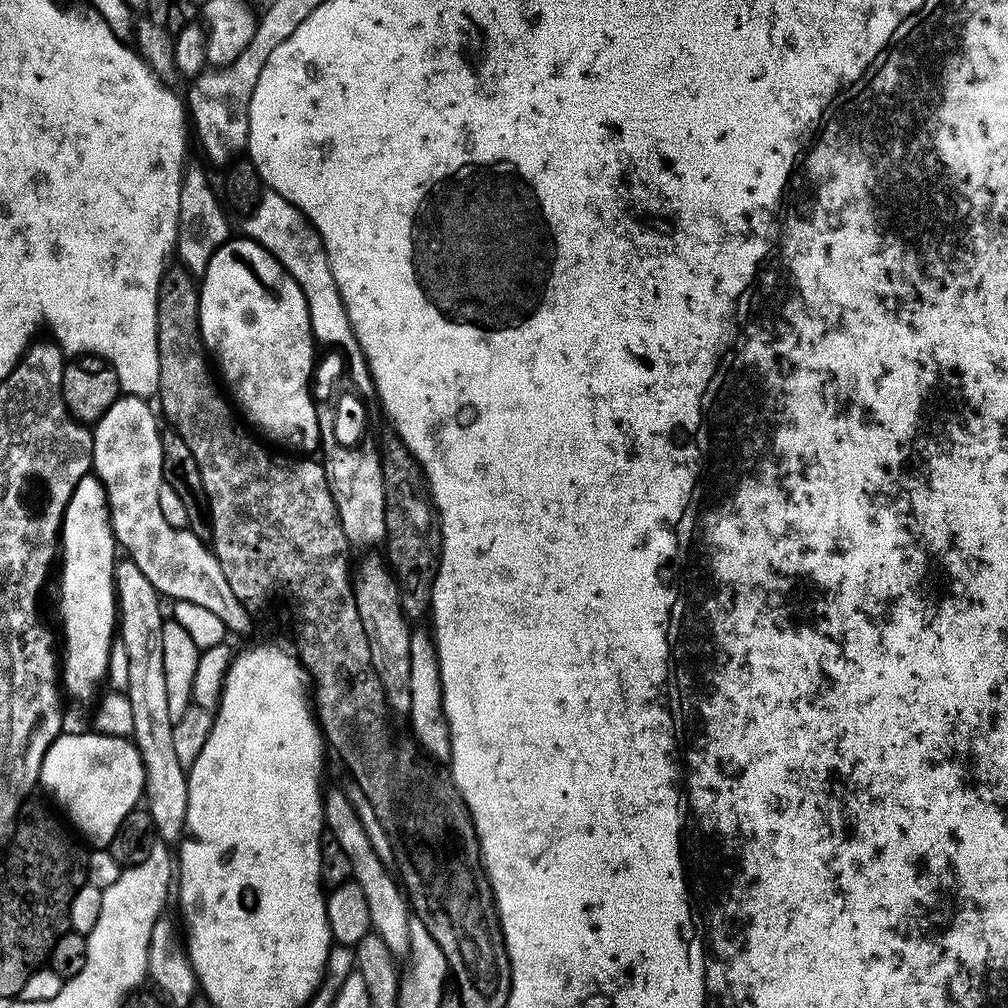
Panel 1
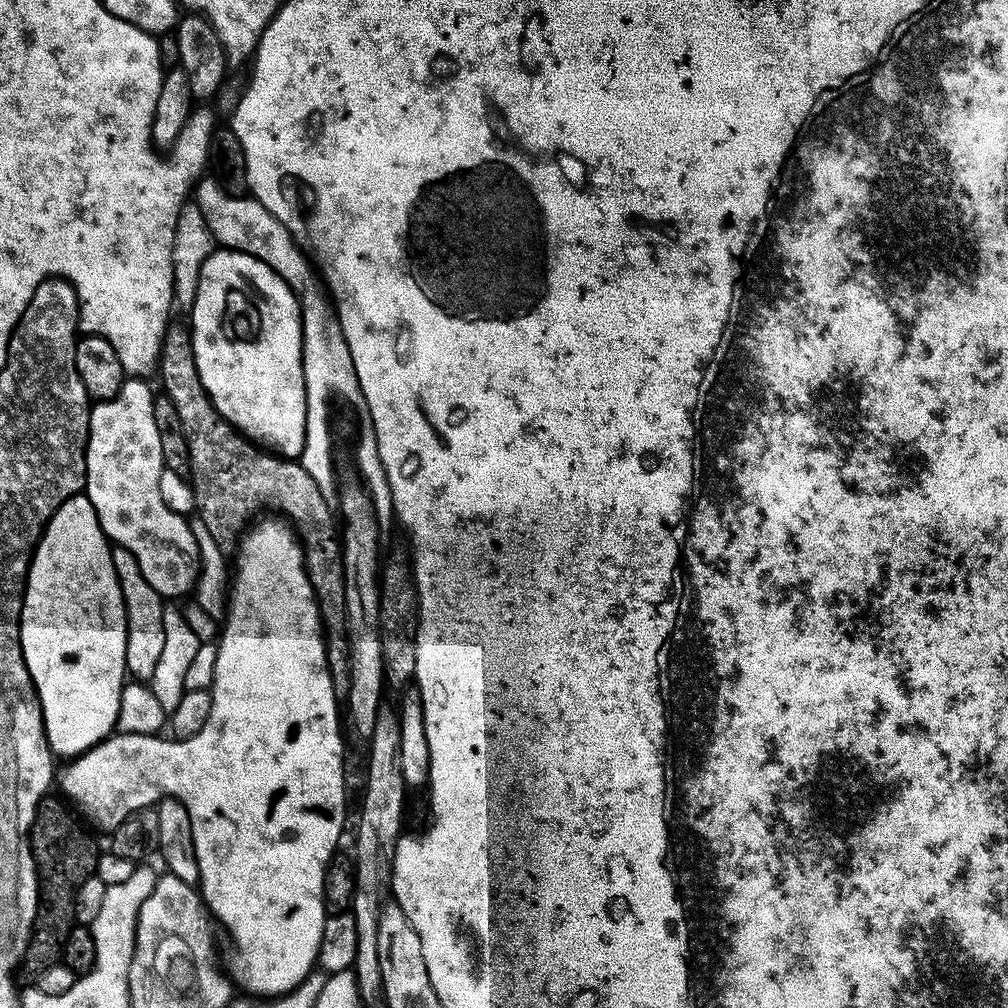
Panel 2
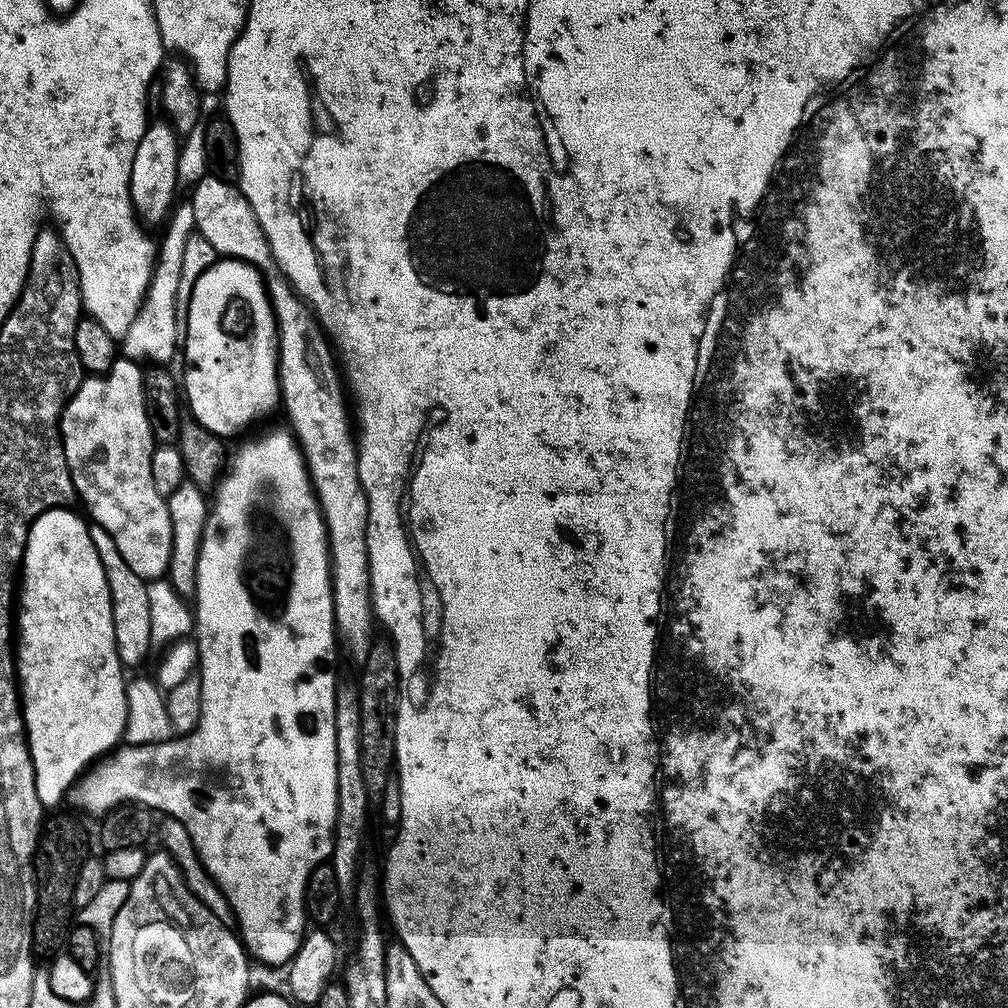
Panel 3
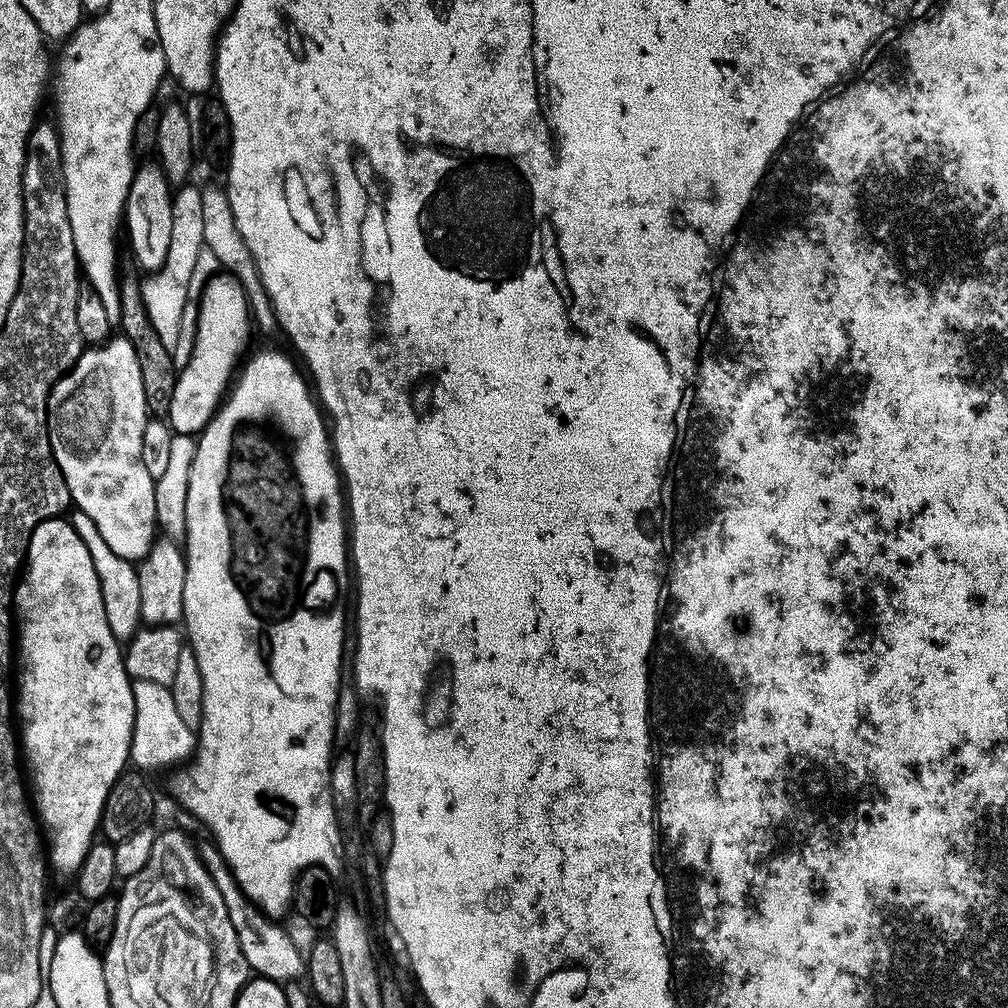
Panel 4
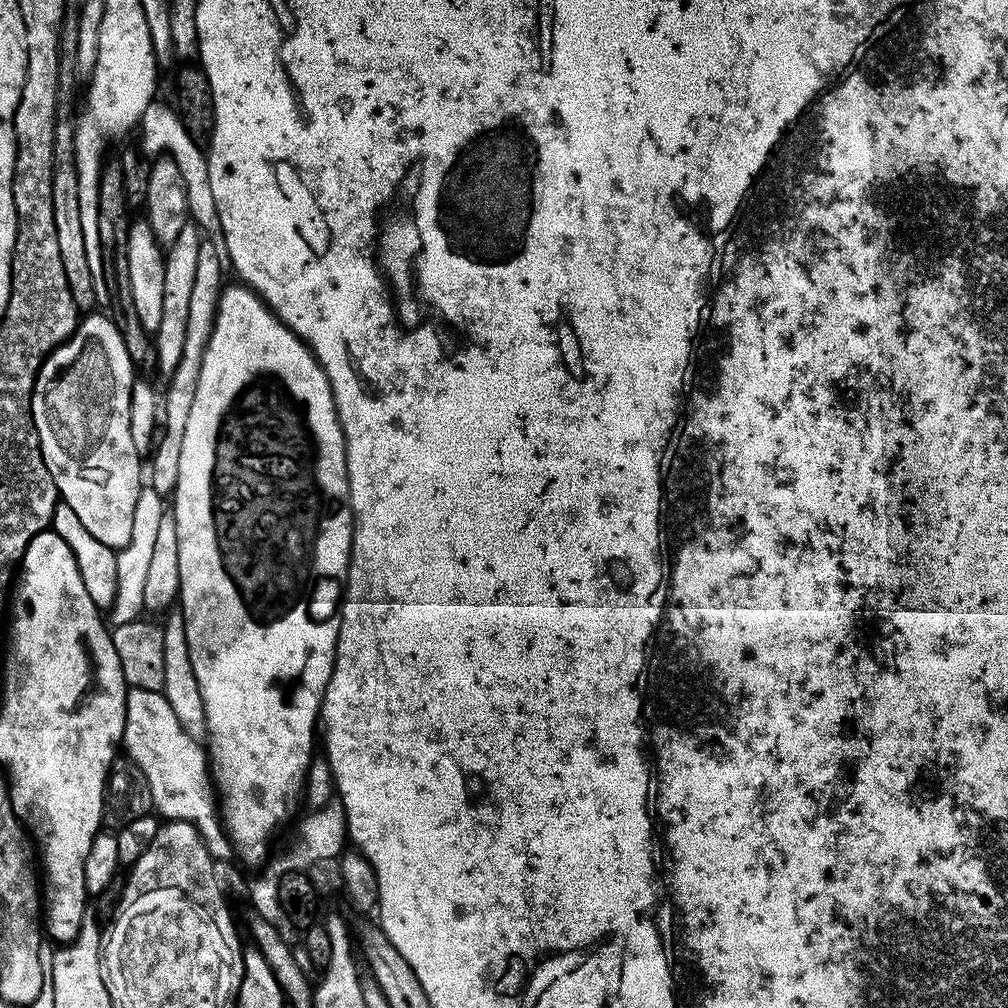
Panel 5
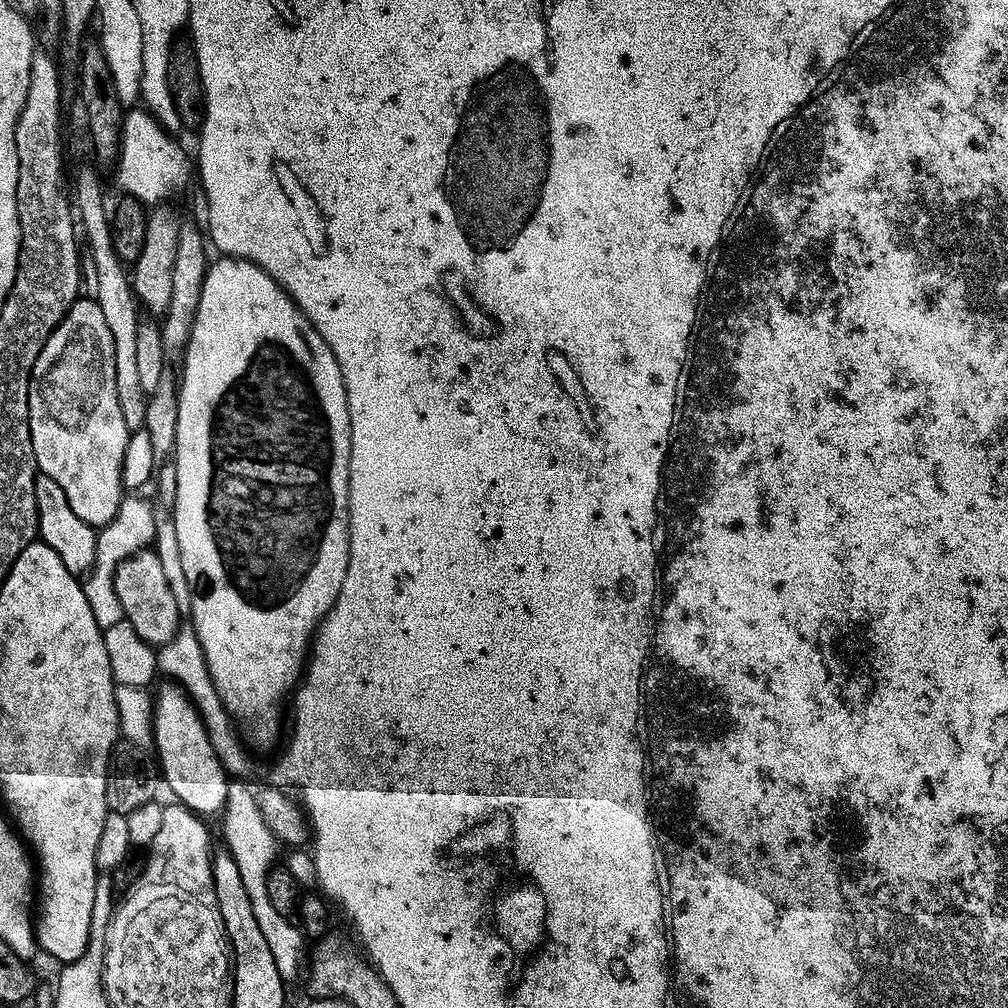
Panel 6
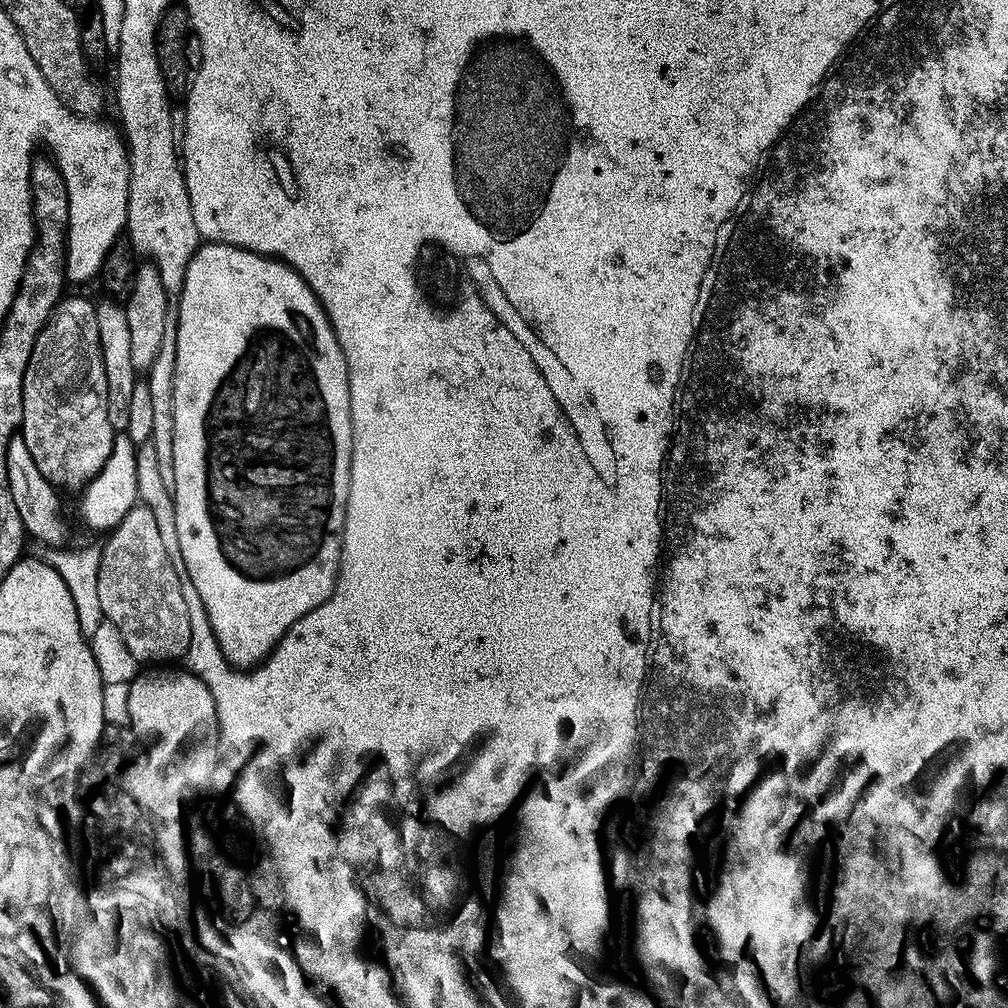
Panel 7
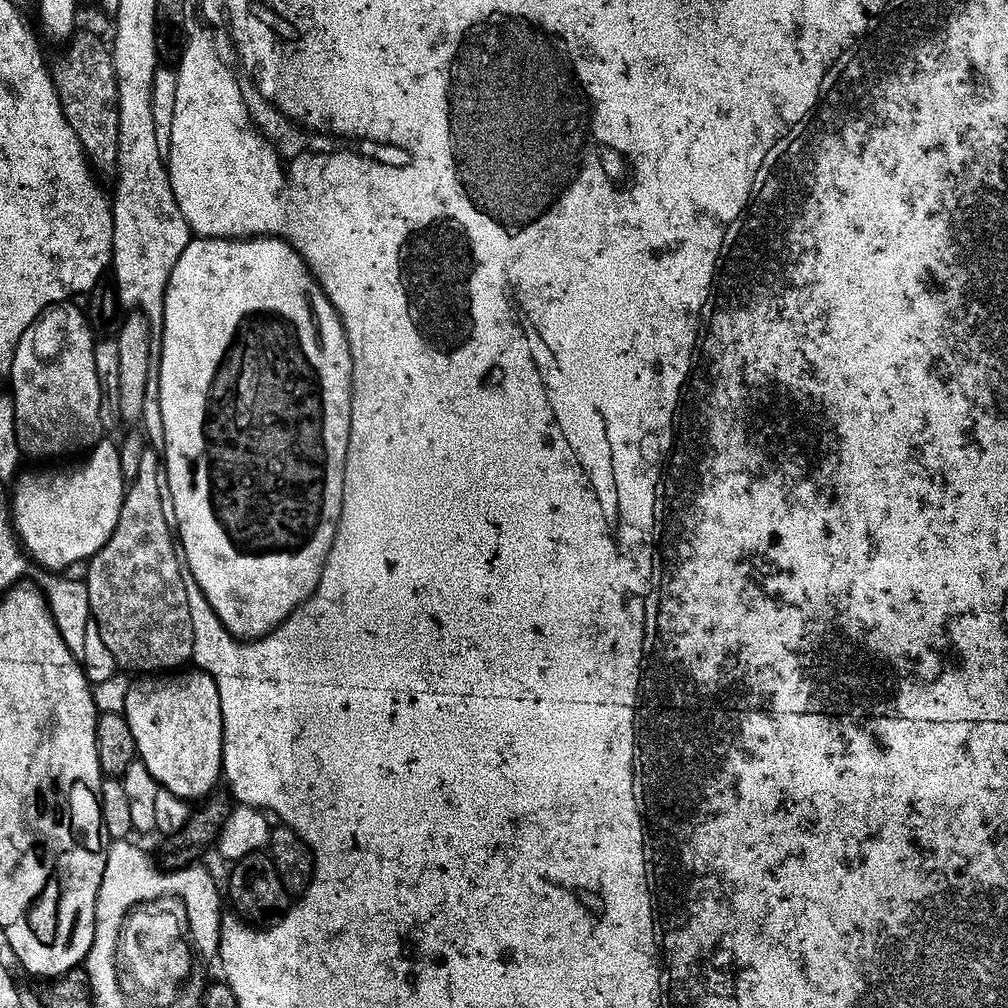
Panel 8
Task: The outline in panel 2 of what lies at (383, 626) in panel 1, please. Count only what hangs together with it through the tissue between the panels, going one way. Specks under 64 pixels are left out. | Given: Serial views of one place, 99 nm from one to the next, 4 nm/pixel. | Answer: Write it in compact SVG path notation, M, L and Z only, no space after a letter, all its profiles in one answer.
M381 702L374 718L371 739L385 740L388 752L372 748L368 752L368 785L364 788L364 805L360 808L360 829L356 832L356 888L352 891L350 913L357 924L357 952L352 965L361 1001L368 1004L381 997L381 968L378 962L378 918L384 897L381 892L389 889L392 878L393 845L400 839L404 824L404 791L406 785L400 769L400 714L397 705Z

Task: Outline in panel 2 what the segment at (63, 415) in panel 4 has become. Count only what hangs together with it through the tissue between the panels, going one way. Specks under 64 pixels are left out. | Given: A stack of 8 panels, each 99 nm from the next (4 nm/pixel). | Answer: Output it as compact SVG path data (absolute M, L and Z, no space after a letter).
M140 378L125 379L115 398L91 405L88 413L88 447L84 449L86 495L97 512L97 520L104 535L113 545L130 550L138 562L138 570L142 570L142 578L154 586L160 597L169 598L193 591L197 581L198 555L189 521L162 502L159 478L165 467L158 426L154 426L156 402L154 392L144 383Z

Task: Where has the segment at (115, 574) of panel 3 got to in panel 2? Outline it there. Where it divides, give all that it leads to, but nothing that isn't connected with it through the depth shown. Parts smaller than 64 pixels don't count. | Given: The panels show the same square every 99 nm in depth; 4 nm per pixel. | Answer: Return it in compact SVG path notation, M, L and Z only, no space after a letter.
M119 546L112 549L114 570L118 574L118 582L124 599L124 609L128 619L128 633L126 634L126 662L124 667L127 675L136 682L151 681L154 666L158 666L158 658L162 655L162 645L166 642L166 632L162 630L162 614L165 601L156 593L154 586L142 578L142 570L138 570L138 562L130 550Z

